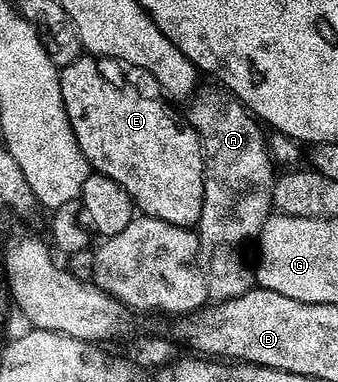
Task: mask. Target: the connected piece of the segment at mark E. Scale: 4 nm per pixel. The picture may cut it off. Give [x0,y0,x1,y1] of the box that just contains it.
[59,55,203,226]

